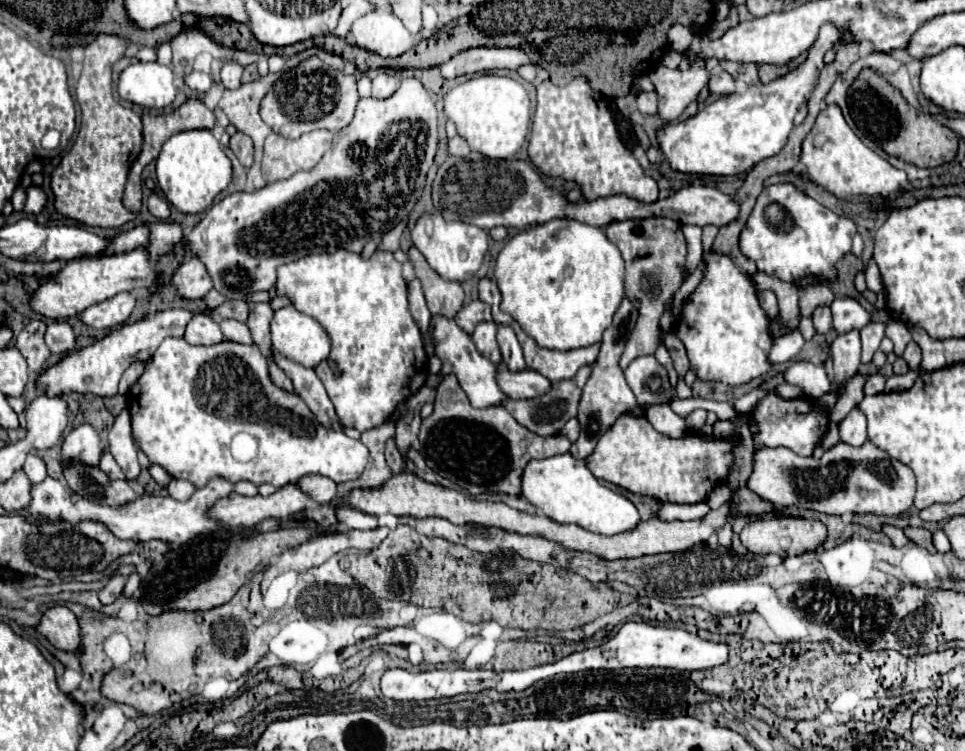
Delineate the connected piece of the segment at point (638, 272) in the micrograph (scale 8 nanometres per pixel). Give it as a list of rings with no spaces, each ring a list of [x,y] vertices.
[[[668,217],[610,223],[606,227],[606,237],[620,249],[622,259],[626,263],[626,297],[638,301],[636,329],[628,339],[624,357],[620,359],[620,367],[626,369],[636,357],[654,355],[660,345],[660,317],[666,311],[666,303],[678,293],[682,283],[688,279],[684,271],[686,239],[682,233],[682,225]]]

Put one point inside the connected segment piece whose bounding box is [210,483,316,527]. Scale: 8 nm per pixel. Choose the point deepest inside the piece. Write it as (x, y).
(235, 509)

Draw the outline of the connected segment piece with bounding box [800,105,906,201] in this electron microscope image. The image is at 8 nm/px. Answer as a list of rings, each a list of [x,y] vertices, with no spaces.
[[[828,105],[816,117],[812,131],[806,135],[802,143],[800,163],[806,167],[810,181],[830,191],[834,197],[844,201],[864,201],[876,197],[888,197],[902,189],[906,181],[906,173],[892,167],[886,159],[876,155],[870,147],[866,147],[860,137],[848,127],[842,117],[838,105]]]

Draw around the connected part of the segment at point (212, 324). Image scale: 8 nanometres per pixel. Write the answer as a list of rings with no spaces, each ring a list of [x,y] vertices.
[[[198,313],[188,323],[184,339],[192,345],[216,345],[224,341],[224,333],[220,329],[220,323],[214,317]]]

